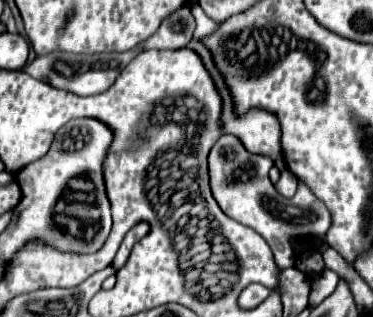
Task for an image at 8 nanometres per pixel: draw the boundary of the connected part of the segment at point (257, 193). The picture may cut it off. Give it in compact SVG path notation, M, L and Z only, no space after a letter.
M223 134L221 140L209 152L209 176L211 190L217 204L233 220L259 232L271 246L275 264L279 270L295 264L295 252L289 248L287 236L307 236L307 234L325 234L331 226L331 216L319 200L309 200L309 204L289 204L287 198L279 196L269 180L269 170L273 160L269 156L251 154L245 150L243 142L233 134Z

